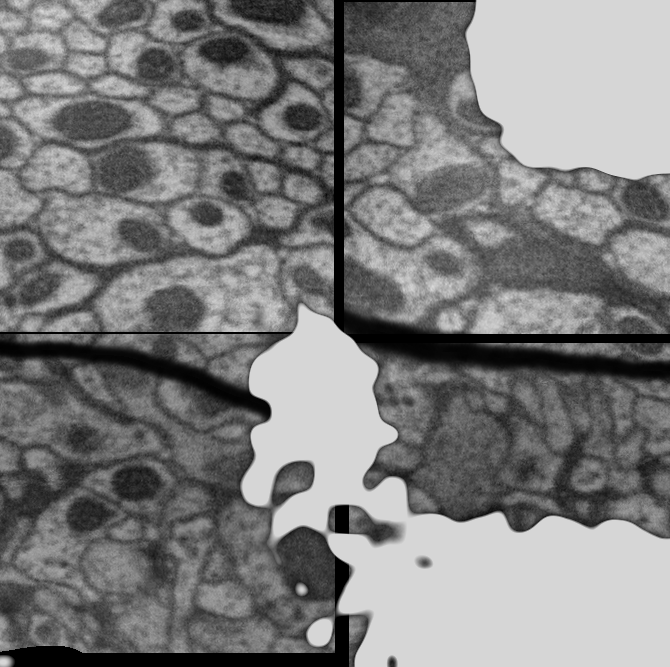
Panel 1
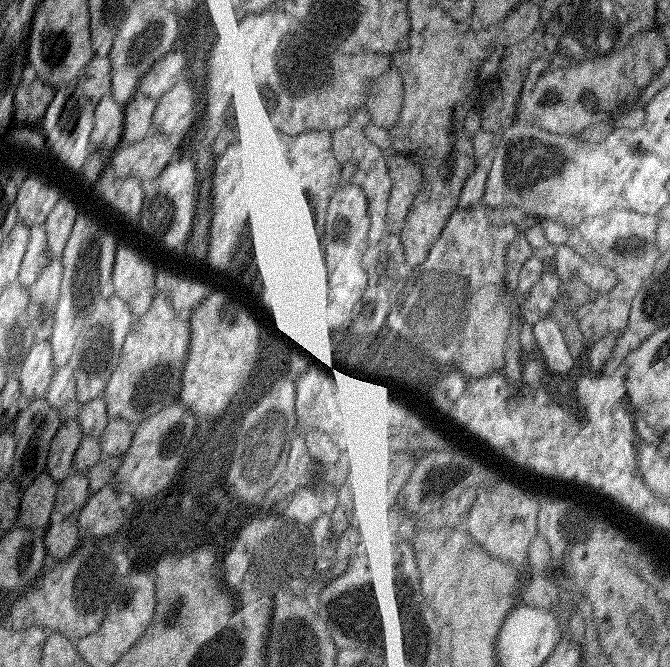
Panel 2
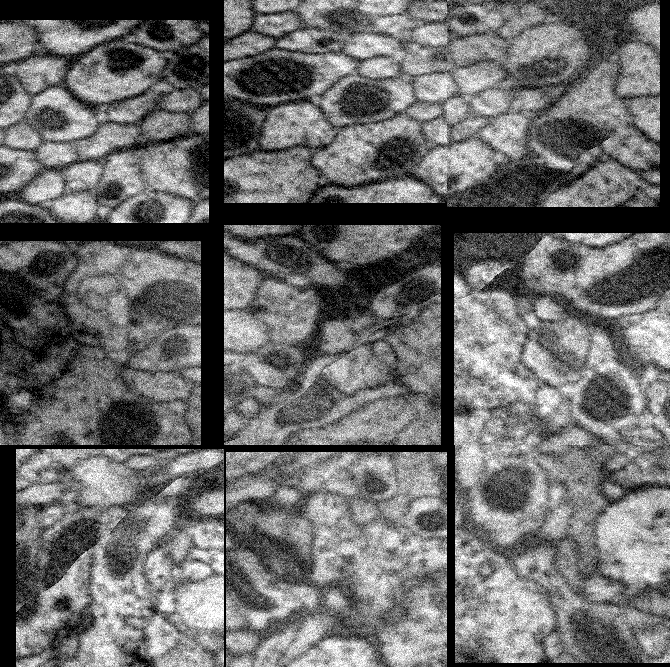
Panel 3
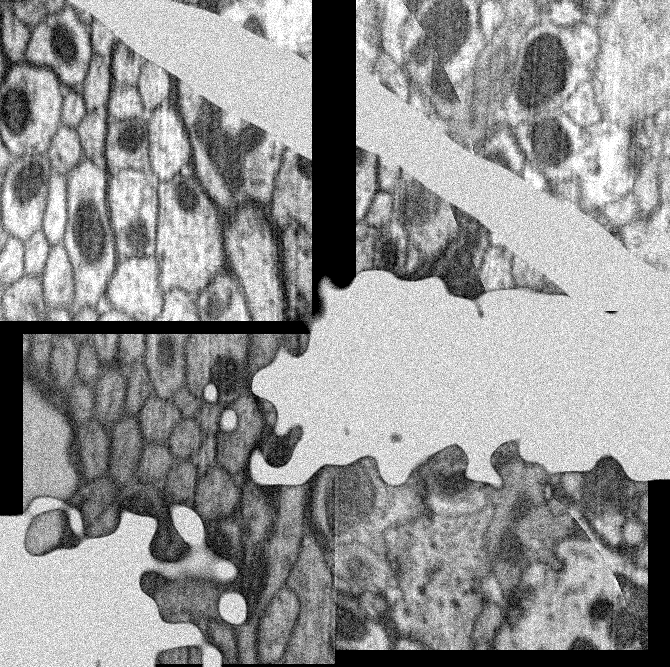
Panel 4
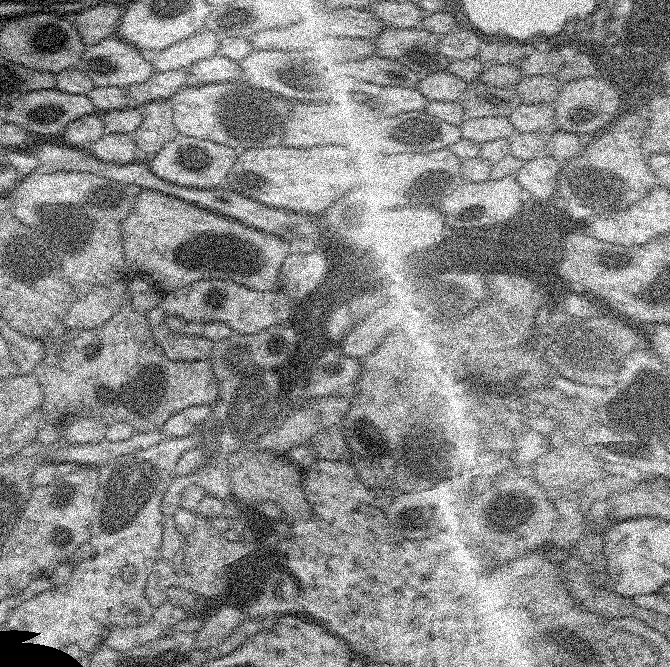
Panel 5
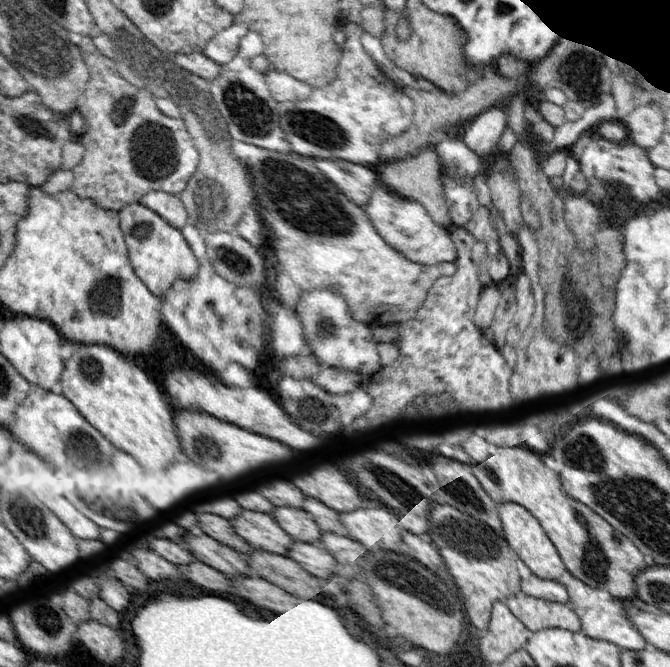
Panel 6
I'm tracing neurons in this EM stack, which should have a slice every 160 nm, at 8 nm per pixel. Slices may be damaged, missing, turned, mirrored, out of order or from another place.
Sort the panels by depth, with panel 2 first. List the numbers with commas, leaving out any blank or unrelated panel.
2, 5, 3, 1, 6, 4

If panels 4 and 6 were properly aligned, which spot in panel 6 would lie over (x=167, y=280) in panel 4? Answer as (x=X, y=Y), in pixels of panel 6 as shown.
(x=138, y=450)

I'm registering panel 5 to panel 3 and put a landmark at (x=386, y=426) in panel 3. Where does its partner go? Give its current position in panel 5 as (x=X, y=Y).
(x=408, y=403)

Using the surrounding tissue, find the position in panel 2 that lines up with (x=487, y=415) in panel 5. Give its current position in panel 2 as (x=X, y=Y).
(x=395, y=468)

